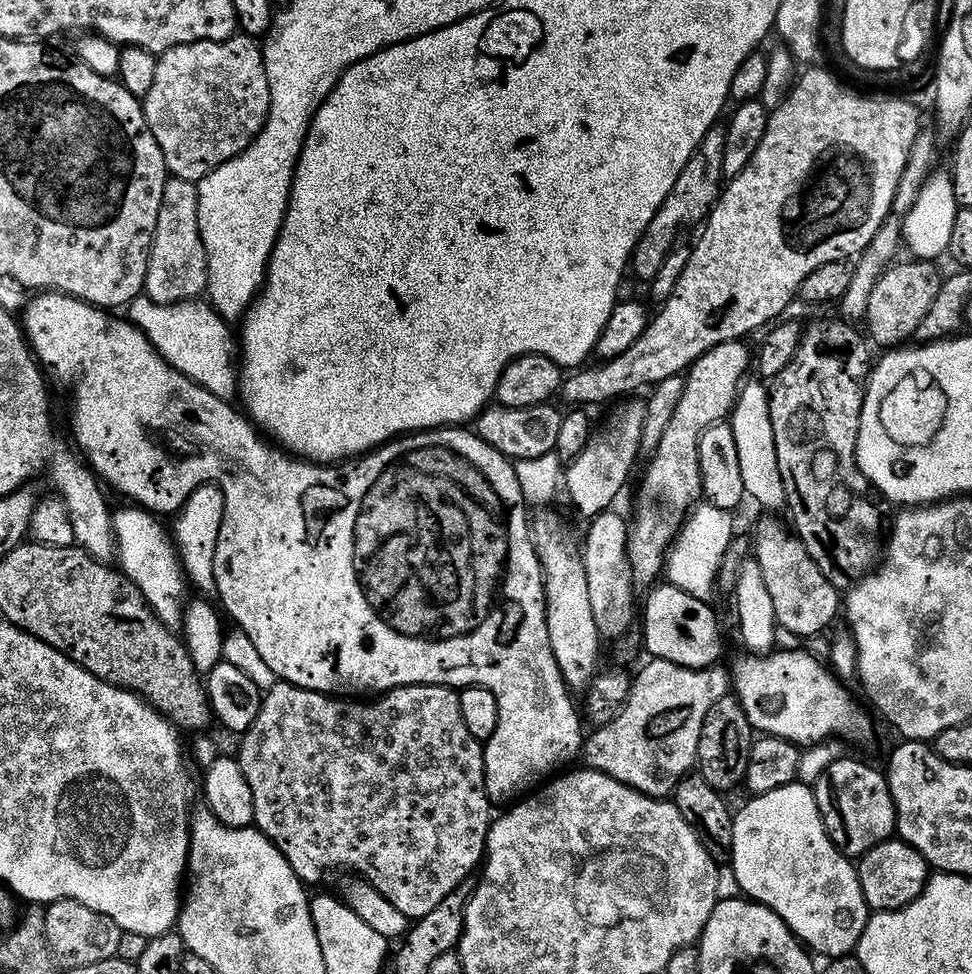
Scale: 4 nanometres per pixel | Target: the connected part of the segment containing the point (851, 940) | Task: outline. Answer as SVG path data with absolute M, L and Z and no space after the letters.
M793 782L778 786L778 790L748 798L740 809L735 809L732 818L731 864L732 876L737 886L744 891L741 893L747 899L764 904L771 912L779 914L793 936L813 953L821 952L824 958L835 958L847 956L855 949L868 921L870 909L858 882L856 864L838 851L826 834L815 791L809 785Z

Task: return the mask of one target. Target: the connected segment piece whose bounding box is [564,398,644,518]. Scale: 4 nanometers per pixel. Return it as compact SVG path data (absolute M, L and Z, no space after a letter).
M630 398L614 407L616 408L603 424L603 429L593 431L586 446L569 461L564 472L564 490L566 486L571 502L584 518L596 516L611 505L609 503L621 490L636 456L639 457L640 454L643 401Z

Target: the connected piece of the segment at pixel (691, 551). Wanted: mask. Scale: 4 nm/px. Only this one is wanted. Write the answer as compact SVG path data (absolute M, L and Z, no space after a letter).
M701 502L692 509L690 515L680 525L675 541L666 556L666 580L686 594L699 600L711 597L712 587L716 584L716 575L720 572L720 563L728 552L728 543L732 540L732 512L718 506Z

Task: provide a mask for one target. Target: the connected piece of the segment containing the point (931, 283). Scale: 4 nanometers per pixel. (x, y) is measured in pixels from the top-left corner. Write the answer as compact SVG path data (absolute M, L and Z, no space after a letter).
M908 258L905 264L900 263L893 263L871 281L867 289L868 301L864 304L867 339L873 345L881 344L884 350L903 345L915 337L942 283L942 276L936 273L937 265L933 261Z

